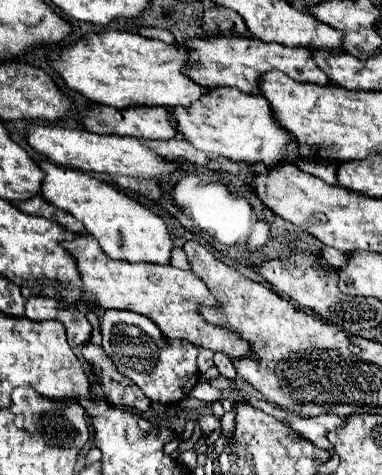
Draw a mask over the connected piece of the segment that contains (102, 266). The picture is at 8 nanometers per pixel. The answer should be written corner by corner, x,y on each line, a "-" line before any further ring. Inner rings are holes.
79,235
73,241
65,241
67,251
77,259
77,267
85,285
85,301
99,303
101,309
123,309
149,317
167,339
185,339
195,347
221,351
229,359
257,359
251,345
237,333
209,325
197,307
215,307
217,301
207,285
191,271
175,269
173,265
145,265
113,261
103,253
97,239
91,235

